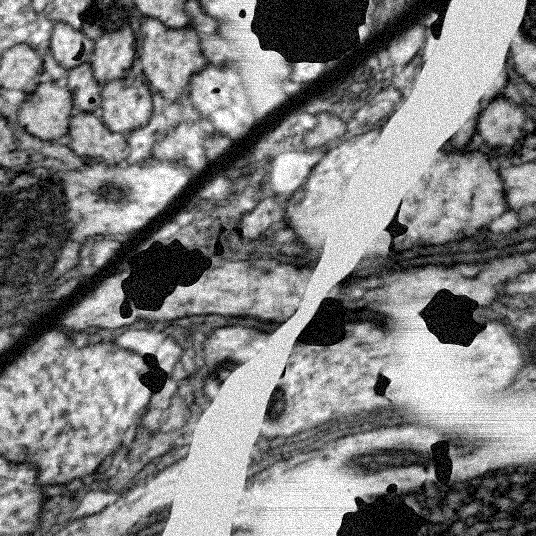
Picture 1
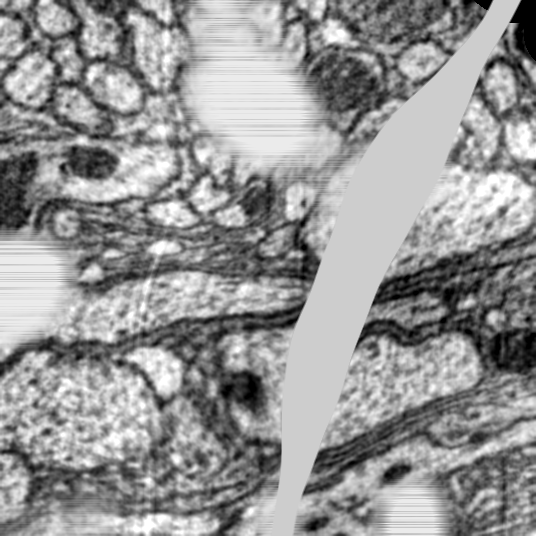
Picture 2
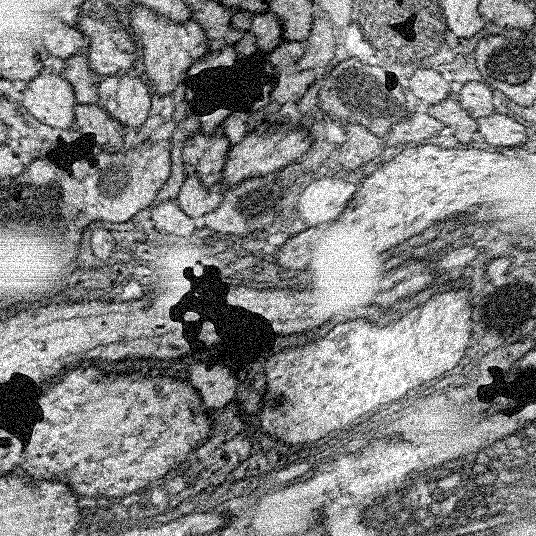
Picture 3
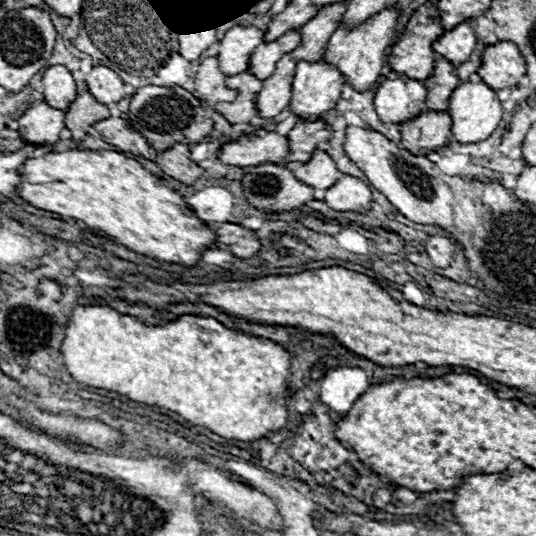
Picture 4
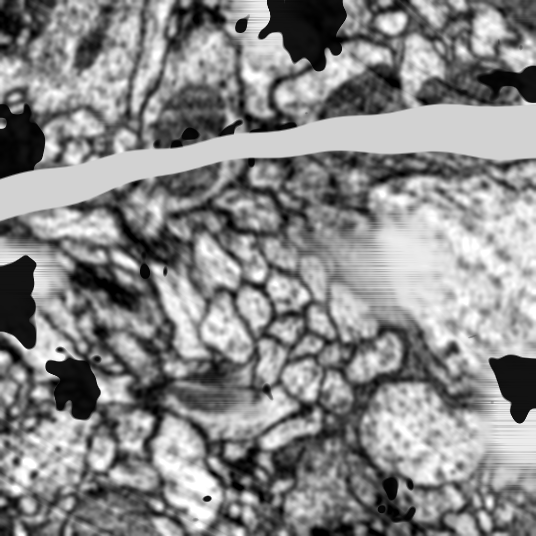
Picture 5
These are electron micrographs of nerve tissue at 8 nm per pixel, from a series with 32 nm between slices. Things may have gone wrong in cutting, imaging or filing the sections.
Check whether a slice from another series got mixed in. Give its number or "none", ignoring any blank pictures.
5

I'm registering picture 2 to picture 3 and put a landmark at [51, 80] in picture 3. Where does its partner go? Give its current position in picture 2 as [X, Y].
[38, 58]

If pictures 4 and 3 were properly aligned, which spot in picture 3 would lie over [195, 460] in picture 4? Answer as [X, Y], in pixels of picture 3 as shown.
[338, 462]

